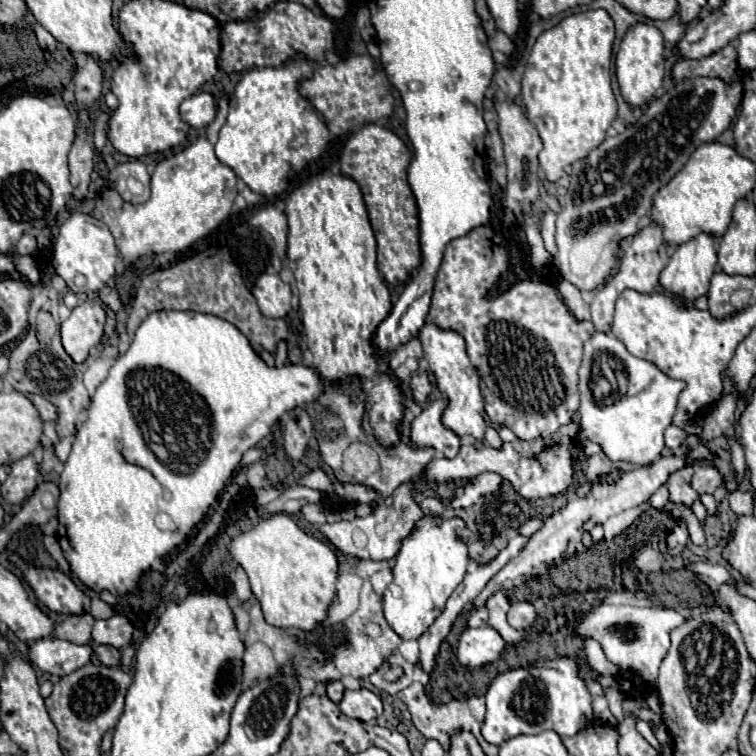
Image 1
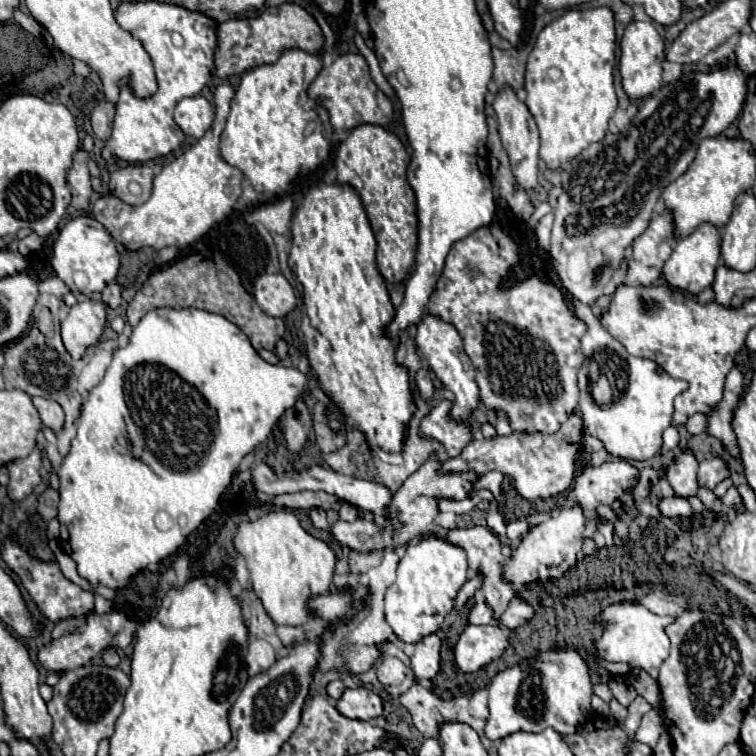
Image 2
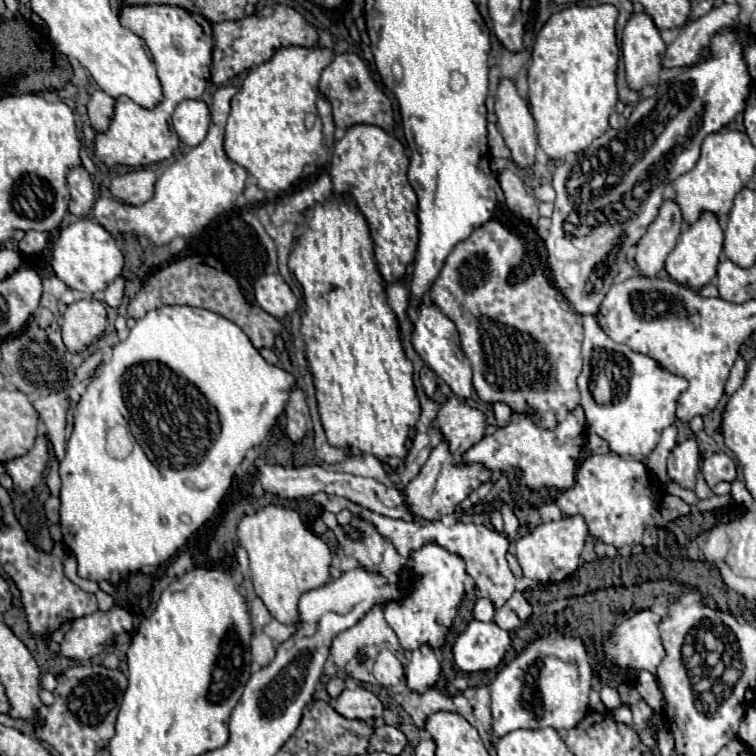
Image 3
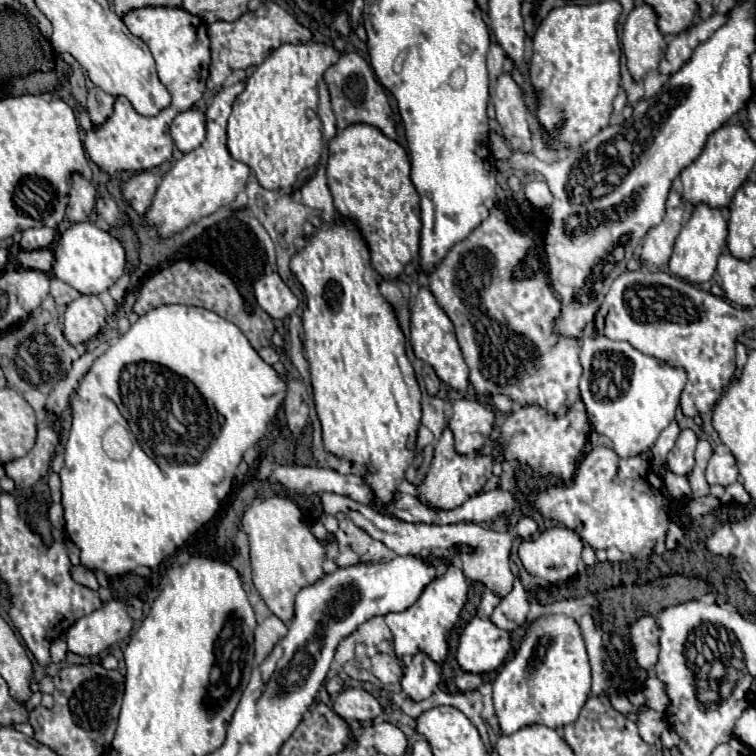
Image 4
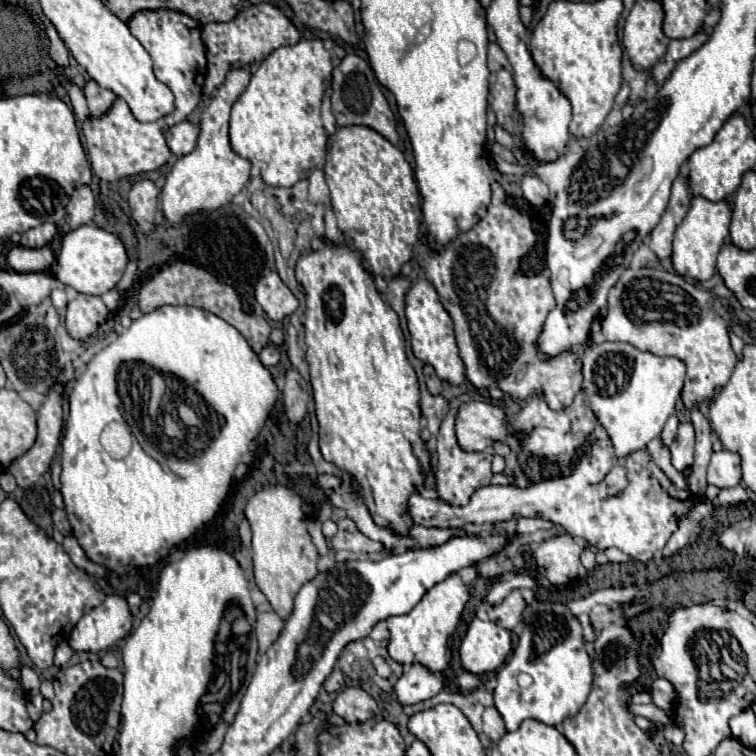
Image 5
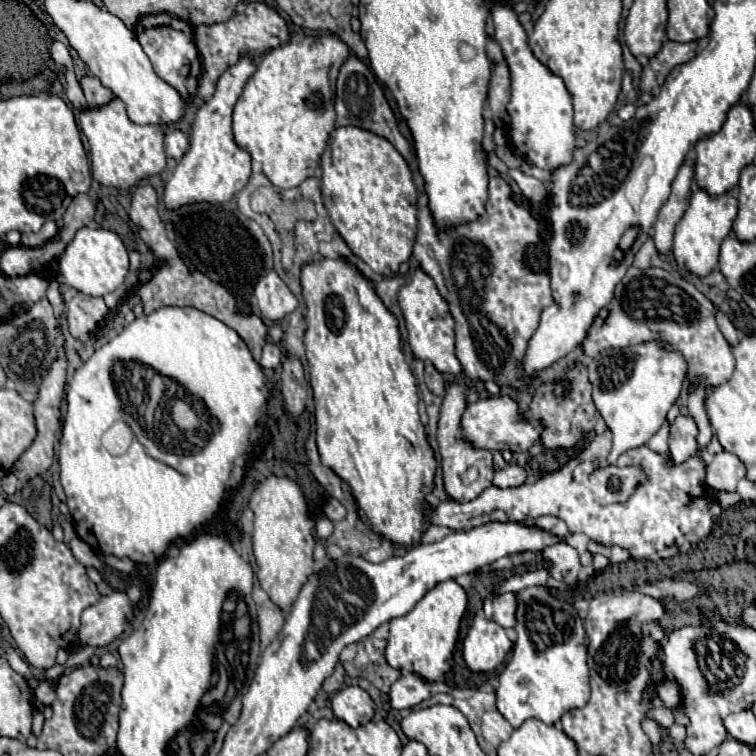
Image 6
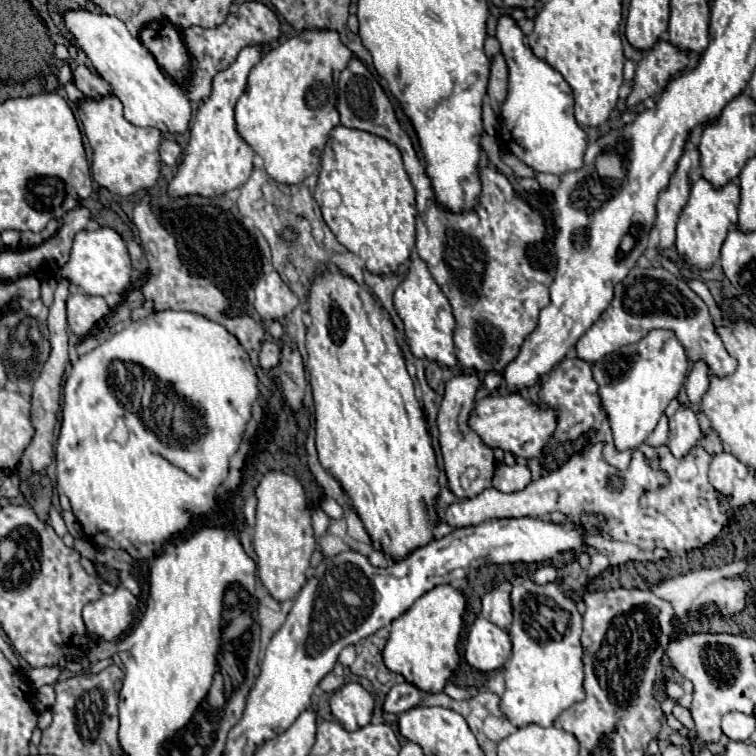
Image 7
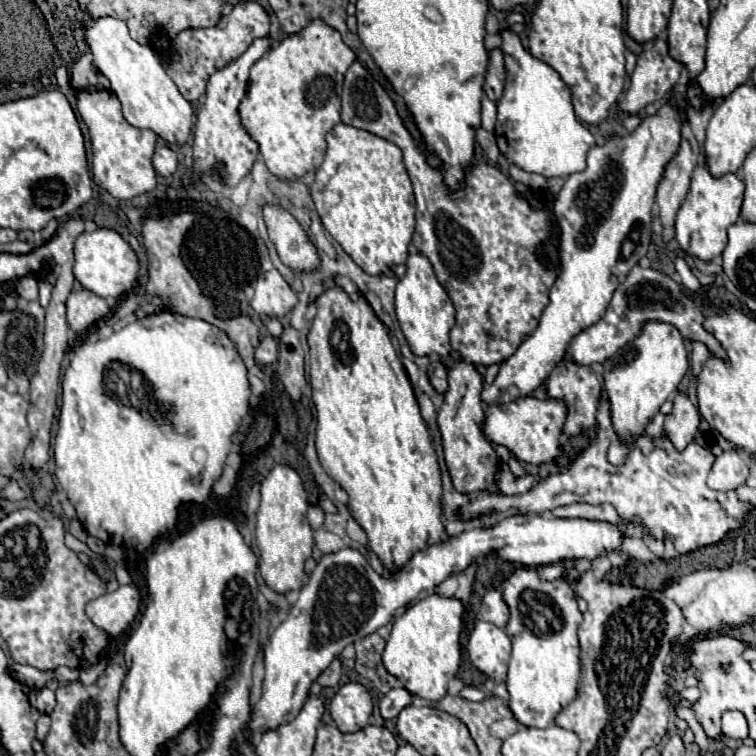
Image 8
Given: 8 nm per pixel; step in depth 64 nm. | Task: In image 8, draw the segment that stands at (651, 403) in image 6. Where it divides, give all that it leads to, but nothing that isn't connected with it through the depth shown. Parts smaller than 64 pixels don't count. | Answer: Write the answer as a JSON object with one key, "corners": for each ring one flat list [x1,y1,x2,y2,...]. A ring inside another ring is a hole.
{"corners":[[648,322,642,334,620,348,612,358,602,362,604,392,610,402,610,416,614,430,622,444,634,446,638,436,660,412,660,406,678,390,680,380,688,372,688,352,684,338,670,324]]}

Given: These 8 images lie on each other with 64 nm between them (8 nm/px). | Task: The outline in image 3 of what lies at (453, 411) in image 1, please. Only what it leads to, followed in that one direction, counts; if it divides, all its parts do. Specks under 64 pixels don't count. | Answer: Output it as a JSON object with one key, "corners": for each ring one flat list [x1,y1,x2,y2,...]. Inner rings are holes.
{"corners":[[422,302,418,308,418,316,414,320,414,332,412,332,412,344,420,358,452,388,452,392,460,398,466,400,472,396,474,386,472,386,472,366,466,358,466,354,460,348,460,336,450,318,446,318,434,304]]}

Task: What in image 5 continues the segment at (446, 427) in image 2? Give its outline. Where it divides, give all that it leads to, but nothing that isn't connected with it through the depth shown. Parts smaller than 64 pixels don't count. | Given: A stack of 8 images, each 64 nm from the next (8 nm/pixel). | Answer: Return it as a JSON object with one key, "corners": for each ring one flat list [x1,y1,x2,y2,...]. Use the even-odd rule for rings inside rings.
{"corners":[[464,402,456,414,456,438,464,452,482,452,496,440,504,440,512,450,520,448,504,420,504,410,488,402]]}

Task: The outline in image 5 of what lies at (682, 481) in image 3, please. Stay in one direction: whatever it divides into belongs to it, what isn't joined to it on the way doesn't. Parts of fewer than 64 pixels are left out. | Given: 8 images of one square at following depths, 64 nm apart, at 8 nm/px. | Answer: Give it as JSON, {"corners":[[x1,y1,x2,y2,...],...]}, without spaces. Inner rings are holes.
{"corners":[[680,424,674,444,670,446,672,454,672,466,678,472,684,472,694,462,694,426,692,424]]}

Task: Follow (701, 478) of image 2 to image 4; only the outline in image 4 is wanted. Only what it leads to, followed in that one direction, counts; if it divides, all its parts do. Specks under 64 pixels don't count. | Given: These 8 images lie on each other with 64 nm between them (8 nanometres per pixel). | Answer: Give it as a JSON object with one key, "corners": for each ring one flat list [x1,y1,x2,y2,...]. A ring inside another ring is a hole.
{"corners":[[714,452,708,460,708,468,706,468,706,480,708,484,722,484,722,486,730,486,738,480,738,468,736,468,736,460,730,452]]}

